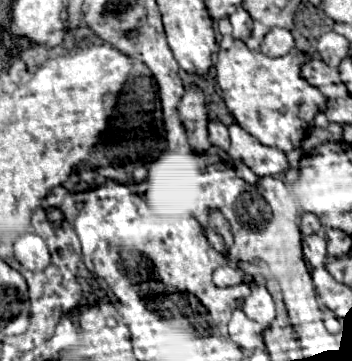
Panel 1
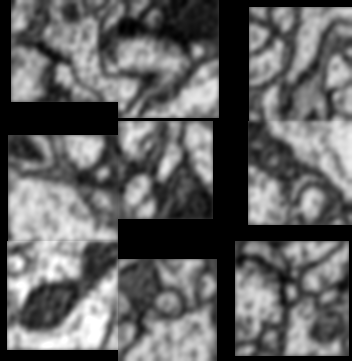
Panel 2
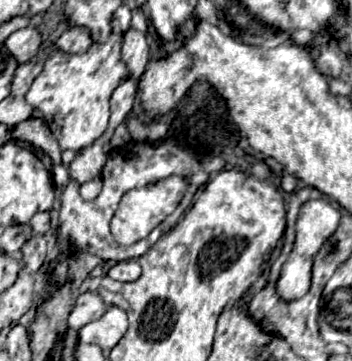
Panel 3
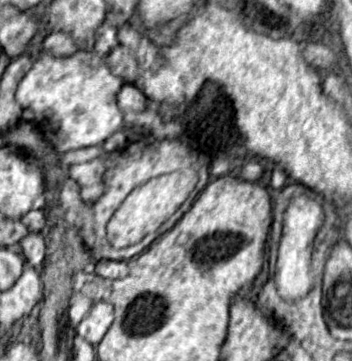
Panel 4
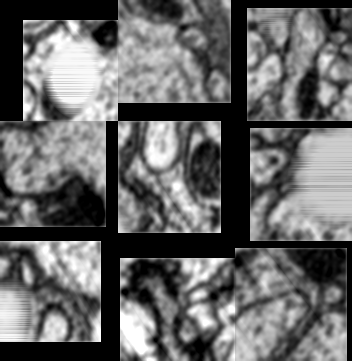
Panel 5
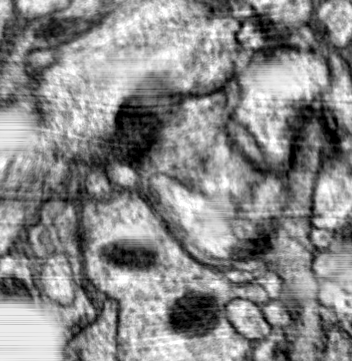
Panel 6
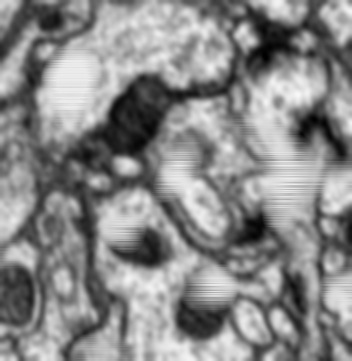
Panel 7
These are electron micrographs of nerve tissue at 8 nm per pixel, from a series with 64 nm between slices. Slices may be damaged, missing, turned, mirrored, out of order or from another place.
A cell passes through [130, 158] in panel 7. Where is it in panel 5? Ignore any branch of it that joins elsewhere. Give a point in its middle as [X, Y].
[333, 294]

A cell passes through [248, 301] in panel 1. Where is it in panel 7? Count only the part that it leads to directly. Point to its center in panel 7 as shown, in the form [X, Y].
[279, 320]

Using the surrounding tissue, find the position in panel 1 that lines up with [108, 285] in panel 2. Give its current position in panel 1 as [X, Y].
[132, 297]

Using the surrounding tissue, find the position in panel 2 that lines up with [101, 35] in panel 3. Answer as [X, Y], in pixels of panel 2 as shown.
[187, 303]

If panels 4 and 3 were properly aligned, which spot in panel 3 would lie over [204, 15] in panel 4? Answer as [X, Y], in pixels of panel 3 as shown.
[197, 19]

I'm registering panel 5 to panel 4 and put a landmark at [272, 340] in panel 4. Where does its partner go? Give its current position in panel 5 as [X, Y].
[141, 211]

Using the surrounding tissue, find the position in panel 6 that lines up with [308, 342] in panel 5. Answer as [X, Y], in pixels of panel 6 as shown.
[148, 221]

